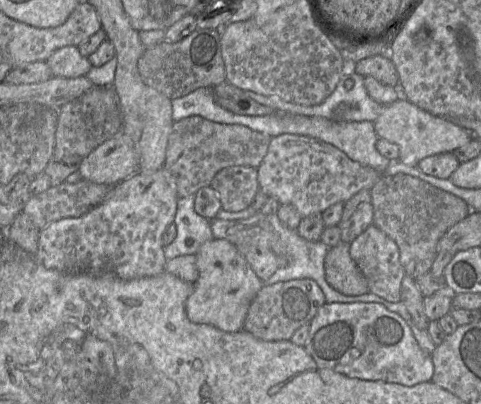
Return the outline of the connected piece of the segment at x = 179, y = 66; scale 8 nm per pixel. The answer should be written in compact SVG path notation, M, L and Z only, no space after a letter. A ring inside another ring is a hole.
M196 29L182 40L161 42L146 48L138 60L143 82L169 99L184 97L201 87L214 87L226 77L221 53L221 32L215 29Z

